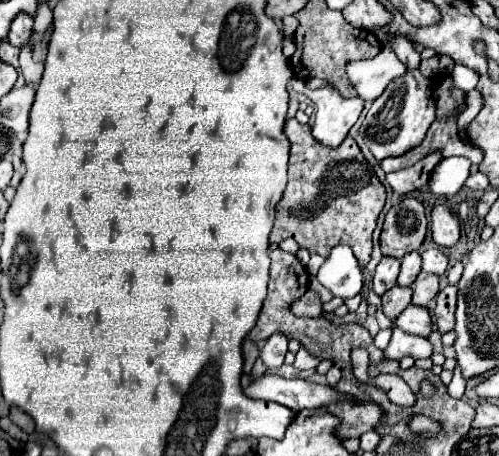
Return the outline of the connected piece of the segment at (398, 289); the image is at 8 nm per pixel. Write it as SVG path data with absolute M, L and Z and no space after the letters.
M393 286L393 288L389 288L383 296L381 296L381 300L383 300L383 312L391 318L391 320L395 320L409 304L411 304L411 294L413 294L413 288L411 286L407 286L407 288L403 288L403 286Z

